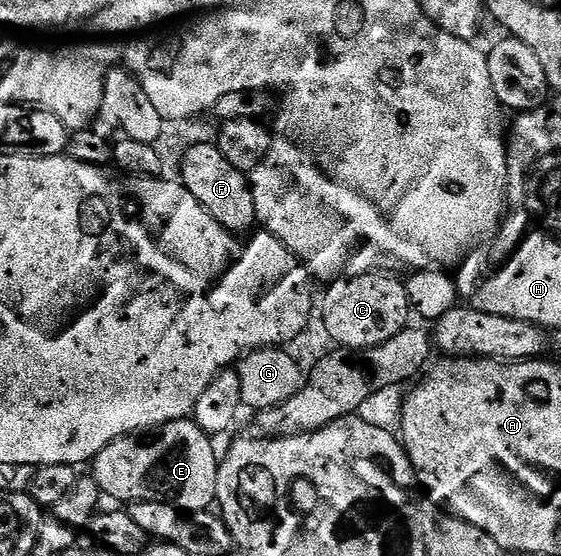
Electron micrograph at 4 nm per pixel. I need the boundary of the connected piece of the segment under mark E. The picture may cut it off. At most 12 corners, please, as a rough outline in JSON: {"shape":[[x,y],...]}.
{"shape":[[193,419],[109,443],[112,502],[216,504],[220,458]]}

